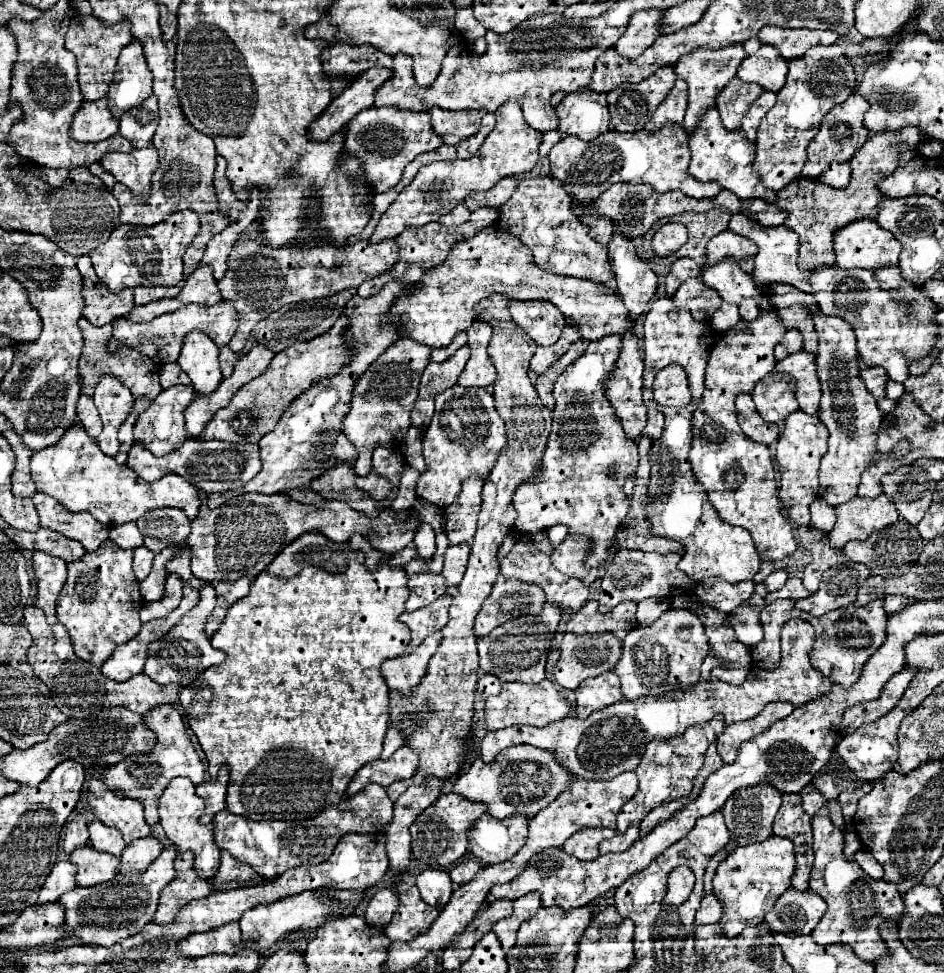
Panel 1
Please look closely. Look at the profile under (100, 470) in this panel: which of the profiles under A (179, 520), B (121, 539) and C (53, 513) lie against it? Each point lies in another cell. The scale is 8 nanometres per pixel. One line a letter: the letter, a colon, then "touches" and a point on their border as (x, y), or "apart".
A: touches (166, 507)
B: touches (122, 523)
C: touches (72, 511)

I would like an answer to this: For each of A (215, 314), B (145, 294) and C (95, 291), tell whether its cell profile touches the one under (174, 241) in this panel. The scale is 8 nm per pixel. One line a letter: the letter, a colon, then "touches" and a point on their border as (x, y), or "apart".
A: apart
B: touches (155, 285)
C: touches (91, 263)

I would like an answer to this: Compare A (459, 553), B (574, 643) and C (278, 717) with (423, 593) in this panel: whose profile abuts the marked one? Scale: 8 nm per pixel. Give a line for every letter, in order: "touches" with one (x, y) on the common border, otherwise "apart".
A: touches (446, 581)
B: apart
C: touches (409, 593)

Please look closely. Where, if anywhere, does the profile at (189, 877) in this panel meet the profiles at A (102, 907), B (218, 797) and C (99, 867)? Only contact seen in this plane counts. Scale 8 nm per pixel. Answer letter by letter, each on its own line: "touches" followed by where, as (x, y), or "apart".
A: touches (165, 886)
B: apart
C: apart

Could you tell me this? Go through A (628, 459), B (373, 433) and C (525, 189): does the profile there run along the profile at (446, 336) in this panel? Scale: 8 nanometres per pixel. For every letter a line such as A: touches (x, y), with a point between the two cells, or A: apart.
A: touches (604, 336)
B: touches (432, 346)
C: touches (542, 268)

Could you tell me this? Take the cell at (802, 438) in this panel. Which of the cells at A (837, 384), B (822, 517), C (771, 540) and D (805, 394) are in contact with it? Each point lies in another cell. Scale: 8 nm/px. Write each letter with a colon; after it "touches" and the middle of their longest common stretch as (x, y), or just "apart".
A: touches (824, 453)
B: touches (809, 510)
C: touches (778, 480)
D: touches (808, 413)

